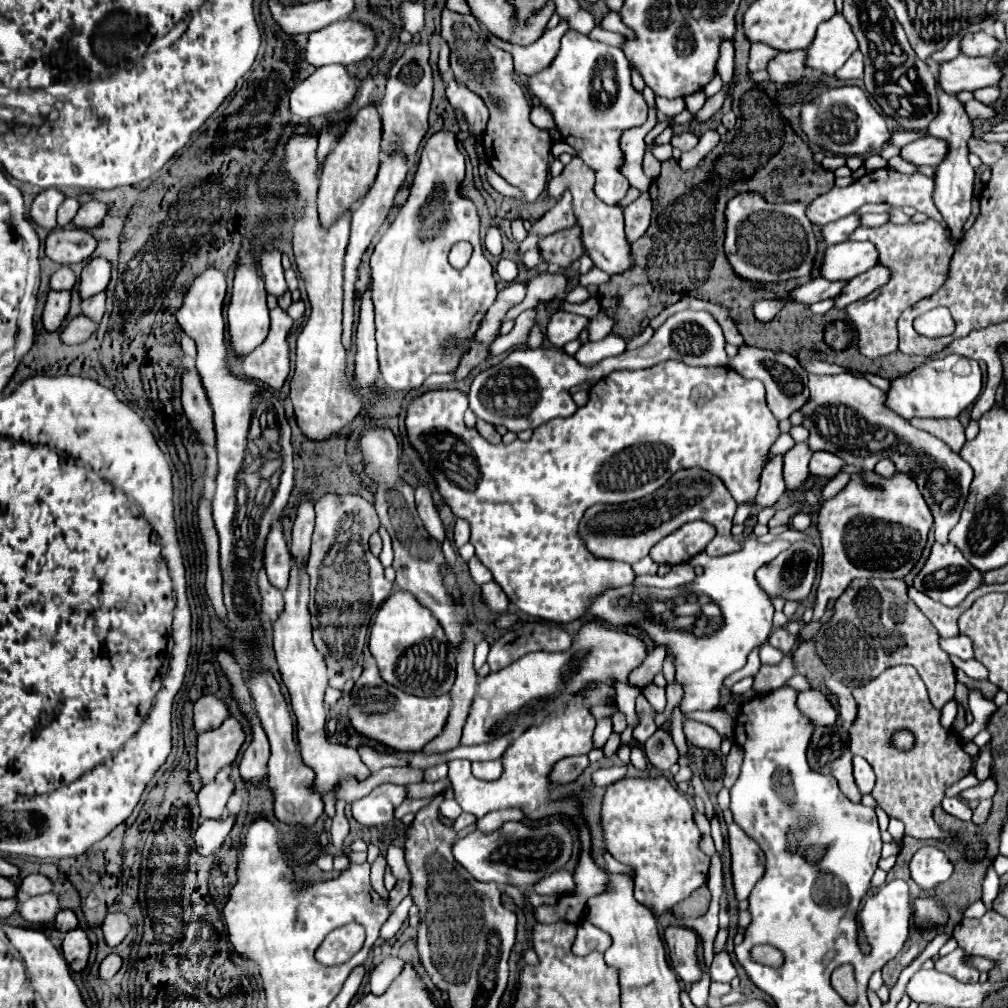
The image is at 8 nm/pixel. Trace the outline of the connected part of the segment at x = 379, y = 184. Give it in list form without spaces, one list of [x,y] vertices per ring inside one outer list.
[[[382,159],[380,163],[380,171],[376,177],[376,183],[372,185],[372,191],[368,191],[368,195],[362,199],[360,209],[356,209],[352,213],[352,233],[350,233],[350,243],[348,243],[348,251],[345,254],[344,265],[344,333],[342,333],[342,345],[346,347],[346,351],[352,345],[352,323],[354,323],[354,285],[358,281],[358,267],[362,261],[364,251],[368,249],[370,241],[374,239],[374,235],[380,231],[382,223],[388,217],[388,211],[394,205],[394,195],[398,193],[398,189],[404,185],[408,173],[408,163],[404,163],[404,159]]]

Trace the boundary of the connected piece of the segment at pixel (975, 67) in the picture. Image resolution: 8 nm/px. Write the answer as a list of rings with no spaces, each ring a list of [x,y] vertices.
[[[958,55],[956,59],[942,63],[938,69],[938,83],[948,93],[976,91],[982,87],[998,85],[1004,77],[1004,69],[992,57],[968,57]]]

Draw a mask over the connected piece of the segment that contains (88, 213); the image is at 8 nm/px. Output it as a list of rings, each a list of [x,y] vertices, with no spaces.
[[[88,201],[88,203],[84,203],[80,207],[80,211],[78,211],[78,215],[76,215],[76,219],[72,223],[76,227],[82,225],[82,229],[90,229],[90,227],[98,225],[104,219],[106,213],[108,213],[108,205],[106,203],[102,203],[102,201]]]

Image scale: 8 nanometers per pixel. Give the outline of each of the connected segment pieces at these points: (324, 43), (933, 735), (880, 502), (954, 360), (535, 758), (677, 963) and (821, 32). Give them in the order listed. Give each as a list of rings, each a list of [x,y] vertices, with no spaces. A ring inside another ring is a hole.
[[[342,19],[308,37],[306,61],[314,67],[364,61],[376,47],[376,33],[362,21]]]
[[[912,665],[890,667],[864,687],[854,689],[858,699],[858,719],[850,727],[850,747],[854,755],[864,757],[878,781],[872,797],[888,813],[906,825],[906,835],[914,839],[950,841],[956,837],[944,831],[932,819],[932,811],[942,803],[950,785],[972,773],[974,759],[962,749],[960,737],[952,729],[940,725],[940,709],[930,703],[924,681]],[[900,729],[914,733],[914,747],[908,751],[892,745],[892,735]]]
[[[864,471],[860,475],[852,475],[852,481],[844,491],[822,503],[816,523],[824,553],[814,607],[814,617],[818,615],[820,619],[826,605],[836,601],[854,579],[906,577],[926,547],[934,517],[910,475],[894,473],[886,479],[874,471]]]
[[[948,355],[944,359],[932,359],[922,363],[920,367],[916,367],[914,371],[910,371],[904,377],[898,377],[892,381],[892,389],[888,391],[888,407],[892,407],[892,411],[896,411],[898,415],[904,415],[904,419],[912,419],[912,417],[958,417],[966,407],[970,407],[976,397],[980,395],[982,389],[982,371],[980,365],[974,359],[962,357],[962,355]]]
[[[586,705],[568,707],[562,715],[546,719],[540,725],[532,725],[526,729],[504,753],[504,773],[498,781],[480,781],[470,771],[470,761],[452,759],[448,761],[448,779],[452,781],[452,789],[462,811],[472,813],[477,819],[496,809],[522,807],[528,819],[542,819],[556,811],[558,803],[564,807],[572,807],[570,799],[578,799],[576,795],[564,799],[550,799],[550,771],[552,767],[566,757],[586,755],[592,749],[592,733],[596,727],[596,719],[590,715]]]
[[[668,927],[666,933],[668,955],[674,971],[680,975],[684,983],[696,983],[702,977],[702,965],[698,961],[698,935],[686,927]]]
[[[842,13],[818,27],[814,43],[808,47],[808,67],[820,69],[824,73],[836,73],[846,59],[858,49],[858,41],[852,27]]]

